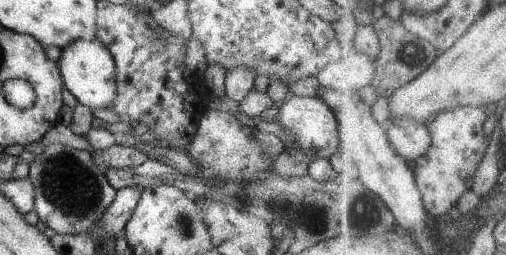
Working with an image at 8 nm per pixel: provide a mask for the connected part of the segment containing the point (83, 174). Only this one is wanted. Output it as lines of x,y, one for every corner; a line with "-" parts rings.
50,144
44,153
38,154
35,161
29,164
28,177
35,189
35,207
33,210
40,219
40,226
54,229
57,234
90,235
93,227
100,223
103,213
114,201
117,191
106,179
104,170
96,167
92,153
86,150
77,150
66,144

